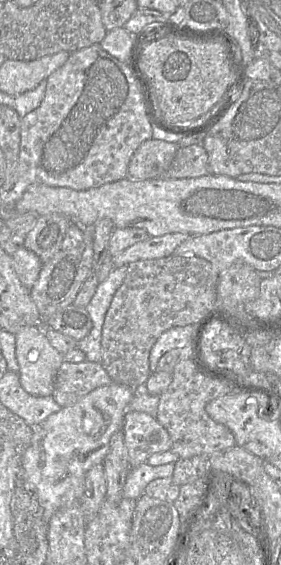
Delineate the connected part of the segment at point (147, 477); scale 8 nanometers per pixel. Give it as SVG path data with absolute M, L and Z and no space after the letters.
M147 463L131 468L123 489L123 497L137 501L143 494L145 487L158 478L172 478L174 464L168 463L152 466Z

